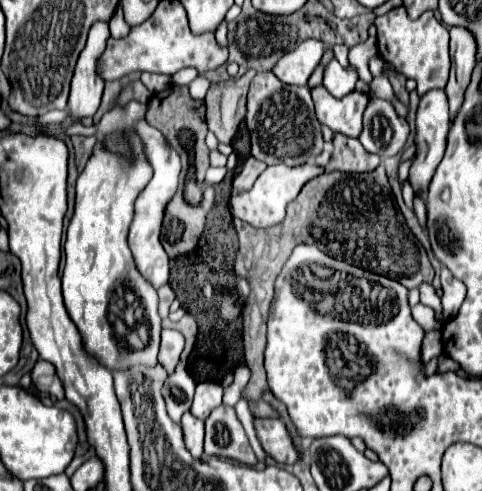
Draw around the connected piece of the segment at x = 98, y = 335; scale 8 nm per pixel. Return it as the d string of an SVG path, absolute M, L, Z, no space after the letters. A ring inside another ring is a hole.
M128 130L128 138L132 140L132 150L136 160L128 162L126 158L114 156L100 142L94 148L84 172L76 180L76 200L74 214L66 232L66 266L62 272L62 294L64 304L74 320L76 328L82 336L84 350L96 358L98 364L108 368L110 372L132 366L156 366L158 346L160 346L160 316L158 316L158 294L156 290L140 276L134 266L132 254L128 250L128 228L134 216L134 200L142 192L142 188L152 178L152 168L144 158L140 138L134 130ZM122 286L132 290L148 316L150 324L150 342L144 350L124 350L120 342L114 338L114 328L108 320L108 306L114 290Z

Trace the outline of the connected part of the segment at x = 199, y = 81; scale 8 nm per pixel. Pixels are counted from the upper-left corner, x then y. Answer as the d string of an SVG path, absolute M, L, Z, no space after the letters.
M198 76L196 80L192 80L192 82L188 84L188 88L190 88L190 96L192 96L194 100L202 100L202 98L206 96L206 92L208 92L208 86L210 86L210 82L208 82L206 78Z

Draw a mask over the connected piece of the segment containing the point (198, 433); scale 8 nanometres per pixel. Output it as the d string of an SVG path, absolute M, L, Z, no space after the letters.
M186 412L180 420L182 424L182 432L184 432L184 444L188 448L188 452L194 458L202 456L202 448L204 448L204 420L198 420L194 416L190 416L190 412Z

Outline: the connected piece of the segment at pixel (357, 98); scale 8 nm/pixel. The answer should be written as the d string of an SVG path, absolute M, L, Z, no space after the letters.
M318 86L312 90L312 100L316 108L316 118L326 124L332 132L342 132L346 136L358 138L362 130L362 114L368 104L368 96L360 92L350 92L344 98L334 98L326 88Z

